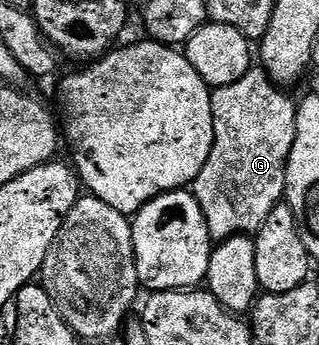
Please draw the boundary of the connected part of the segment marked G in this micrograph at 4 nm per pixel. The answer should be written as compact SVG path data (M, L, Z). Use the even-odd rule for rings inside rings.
M260 66L250 68L237 82L231 82L231 86L212 89L211 114L215 138L207 166L199 170L191 185L193 196L199 202L199 210L203 210L210 241L220 242L232 236L260 232L271 210L282 203L289 155L295 142L298 105L298 101L292 100L285 92L288 91L274 84L273 79Z

